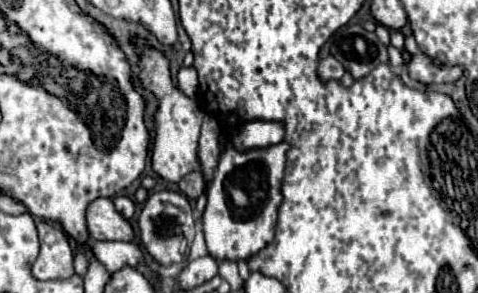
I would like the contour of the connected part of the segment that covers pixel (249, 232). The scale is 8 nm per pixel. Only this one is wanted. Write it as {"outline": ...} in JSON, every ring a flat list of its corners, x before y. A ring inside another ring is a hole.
{"outline":[[279,143,263,151,223,151,213,183,207,191,207,205,201,217,207,251,213,259,247,261,273,241,277,209,283,199,279,187,283,179,285,153,287,143]]}

